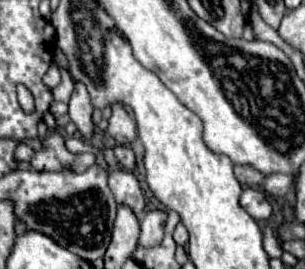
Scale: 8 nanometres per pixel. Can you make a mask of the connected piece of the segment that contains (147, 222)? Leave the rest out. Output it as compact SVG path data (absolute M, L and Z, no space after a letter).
M148 211L144 215L144 219L140 221L140 245L146 245L146 247L152 247L152 245L158 245L164 237L164 225L166 225L166 219L168 219L168 213L166 211Z

